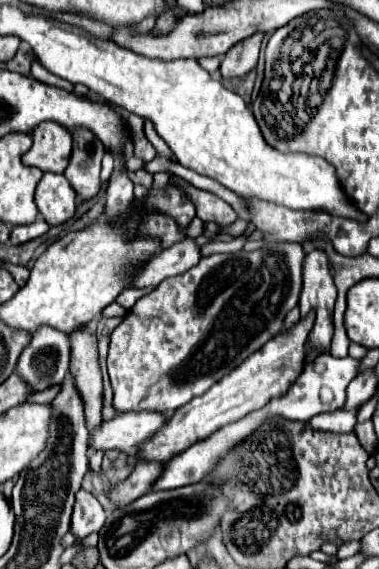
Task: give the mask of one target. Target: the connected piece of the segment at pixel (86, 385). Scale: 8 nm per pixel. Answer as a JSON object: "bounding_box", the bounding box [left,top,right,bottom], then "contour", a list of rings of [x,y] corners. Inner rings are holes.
{"bounding_box":[71,329,101,431],"contour":[[[85,329],[77,331],[71,339],[71,373],[75,375],[77,389],[85,403],[85,417],[87,427],[93,431],[101,425],[101,369],[97,363],[97,341],[95,335],[87,333]]]}

